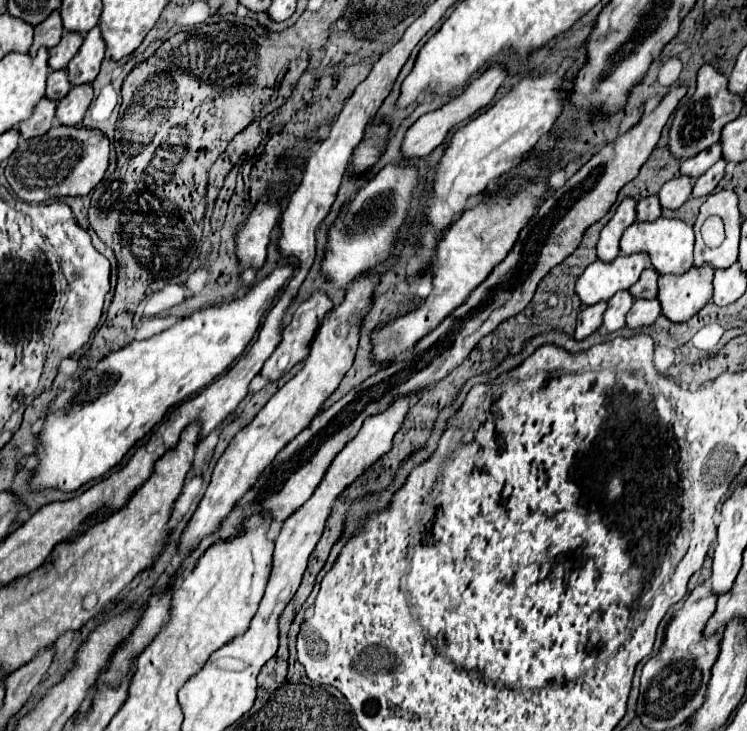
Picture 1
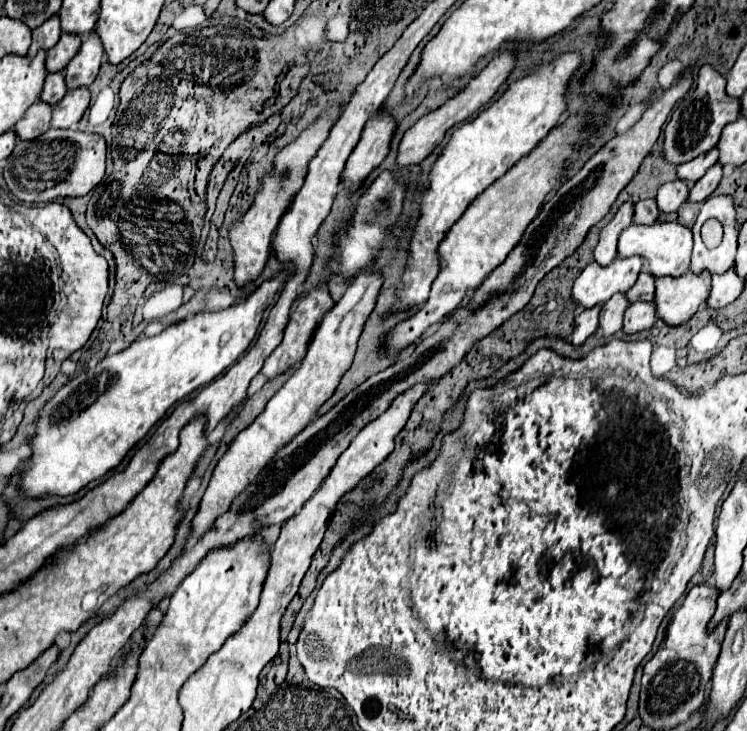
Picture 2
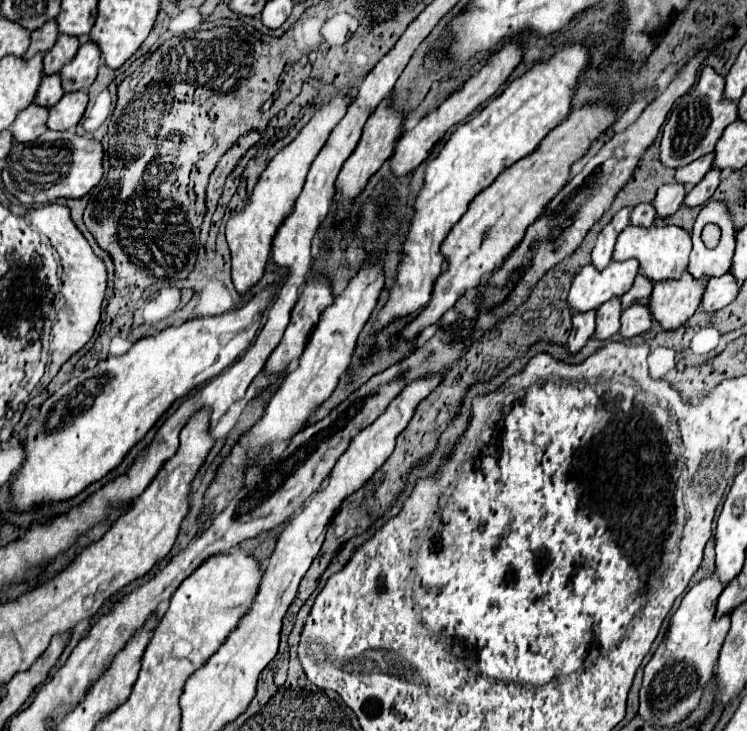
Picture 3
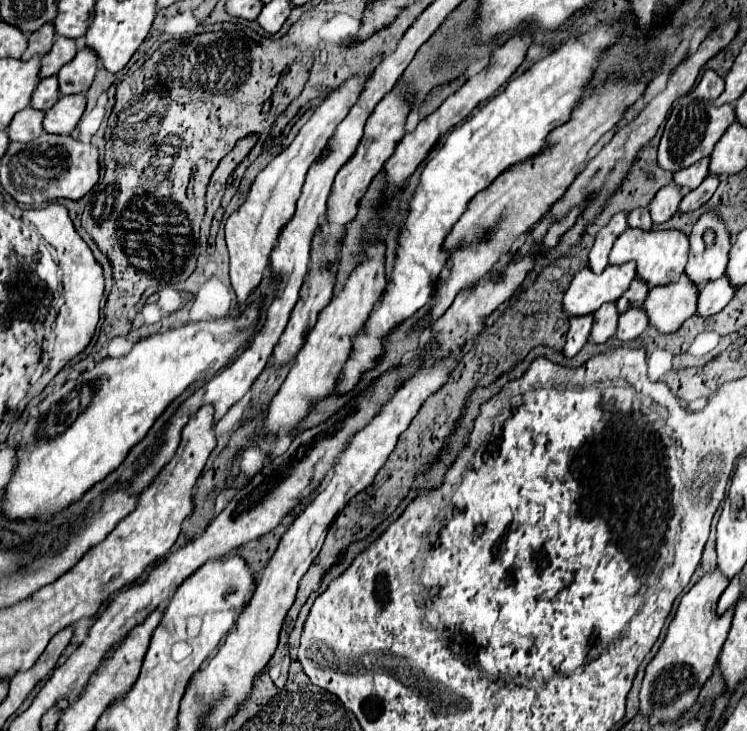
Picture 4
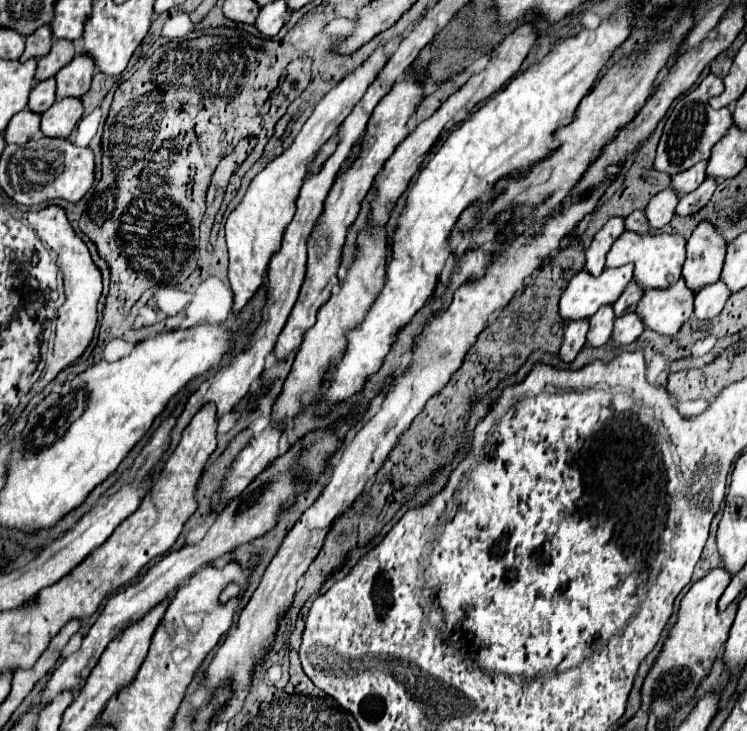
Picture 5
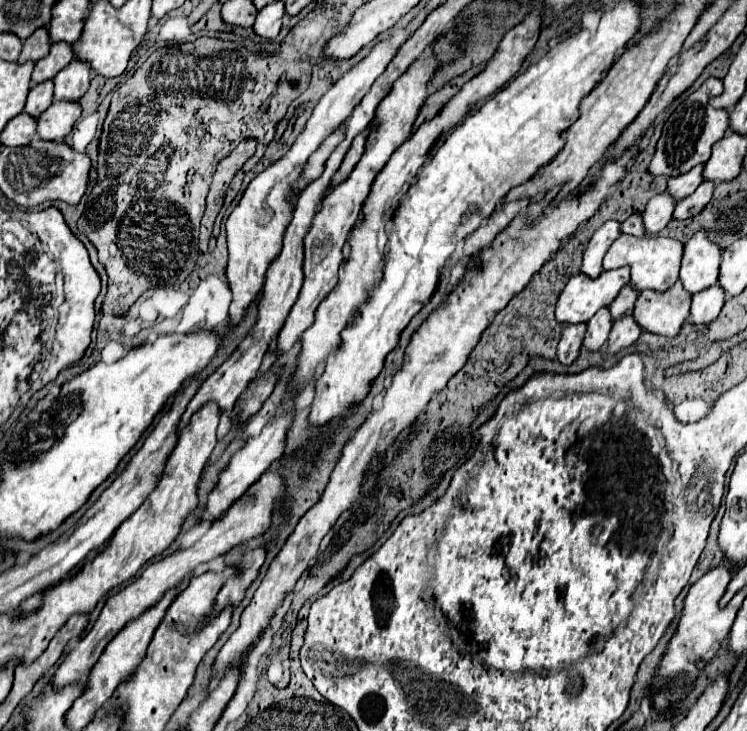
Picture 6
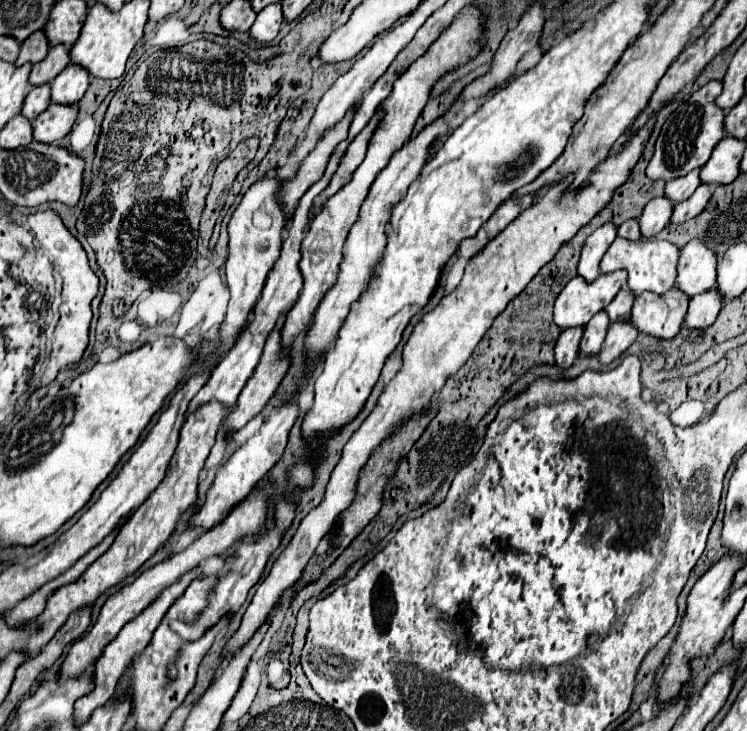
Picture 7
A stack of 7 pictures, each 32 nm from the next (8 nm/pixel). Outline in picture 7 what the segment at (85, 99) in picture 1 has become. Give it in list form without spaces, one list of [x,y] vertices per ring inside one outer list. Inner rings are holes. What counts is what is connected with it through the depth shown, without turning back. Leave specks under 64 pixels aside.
[[[50,104],[44,114],[32,120],[32,134],[36,142],[56,144],[60,142],[76,122],[76,106]]]

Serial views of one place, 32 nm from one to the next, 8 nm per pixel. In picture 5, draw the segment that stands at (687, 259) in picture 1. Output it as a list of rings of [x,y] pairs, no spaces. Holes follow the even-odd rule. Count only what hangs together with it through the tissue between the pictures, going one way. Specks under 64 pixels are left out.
[[[624,232],[606,254],[606,268],[624,266],[626,262],[634,264],[634,282],[642,288],[668,288],[680,280],[682,264],[686,258],[686,240],[682,236],[672,234],[644,234],[638,236],[634,232]]]

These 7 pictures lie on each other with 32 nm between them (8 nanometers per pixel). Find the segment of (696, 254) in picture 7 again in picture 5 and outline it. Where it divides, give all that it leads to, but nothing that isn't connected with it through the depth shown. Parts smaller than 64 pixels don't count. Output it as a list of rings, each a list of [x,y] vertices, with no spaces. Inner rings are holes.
[[[698,224],[696,230],[692,232],[690,240],[686,242],[686,262],[682,266],[682,278],[686,282],[686,286],[692,292],[698,292],[700,288],[714,284],[716,280],[720,280],[720,272],[722,264],[724,264],[724,254],[726,254],[726,242],[722,240],[720,232],[716,228],[712,228],[712,224]]]

